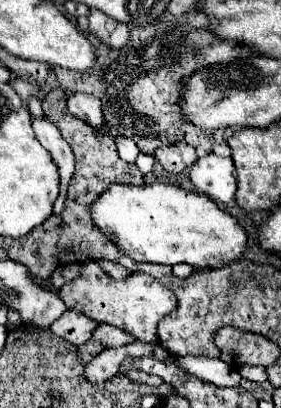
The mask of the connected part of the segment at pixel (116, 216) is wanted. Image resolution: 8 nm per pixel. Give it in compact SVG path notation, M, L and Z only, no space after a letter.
M161 182L145 184L145 186L109 186L105 194L99 196L95 206L91 208L91 216L95 224L107 234L119 250L127 252L137 262L153 262L153 264L191 264L195 268L223 268L241 258L247 250L247 232L241 228L239 220L221 210L213 200L193 190L183 190L179 186L167 186Z

